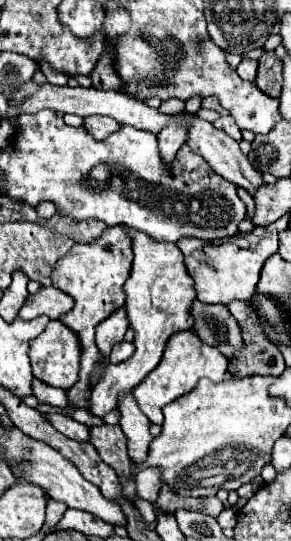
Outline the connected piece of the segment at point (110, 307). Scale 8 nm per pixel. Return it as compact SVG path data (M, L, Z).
M112 225L106 227L104 233L94 239L92 243L76 243L62 259L56 261L52 269L52 285L64 293L68 293L74 299L74 307L70 313L62 315L60 321L70 327L72 331L78 333L80 343L82 343L82 361L80 361L80 379L76 385L68 391L68 399L76 401L78 407L88 409L88 381L92 375L92 369L96 361L100 359L100 353L94 343L94 327L110 317L116 309L124 307L124 281L130 275L132 269L132 237L130 237L130 227L126 225Z

